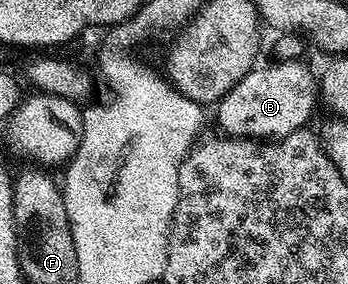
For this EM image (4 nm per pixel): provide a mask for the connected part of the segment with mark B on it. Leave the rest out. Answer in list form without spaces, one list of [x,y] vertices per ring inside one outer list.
[[[278,61],[251,68],[214,108],[224,136],[252,141],[275,141],[308,126],[317,103],[317,80],[301,61]]]

